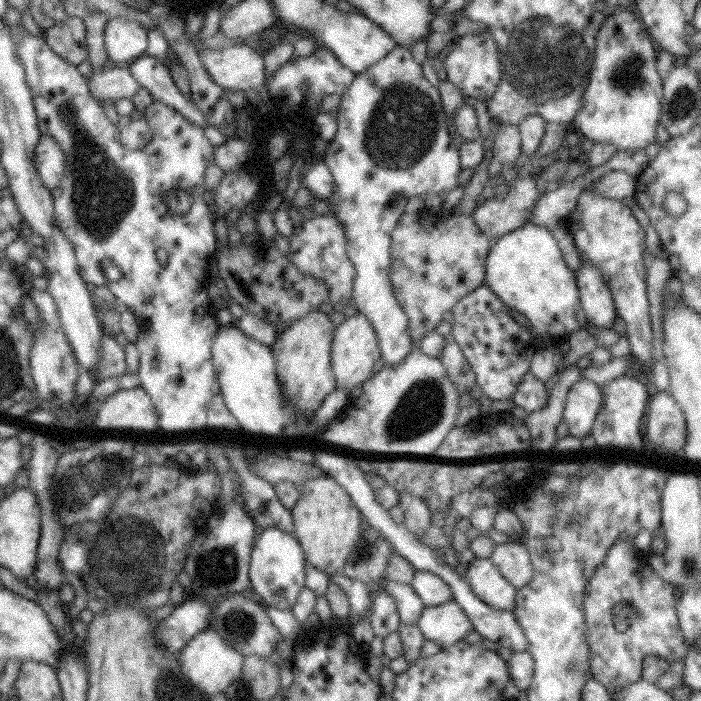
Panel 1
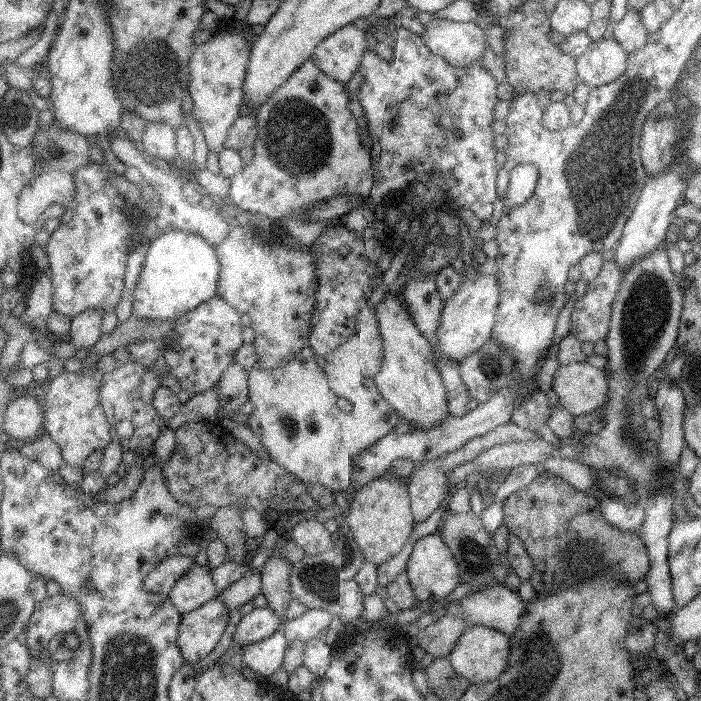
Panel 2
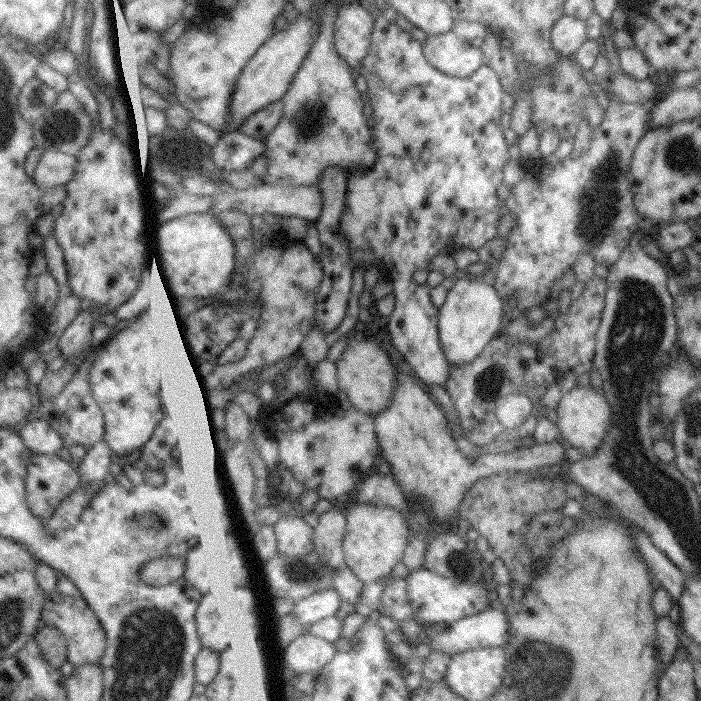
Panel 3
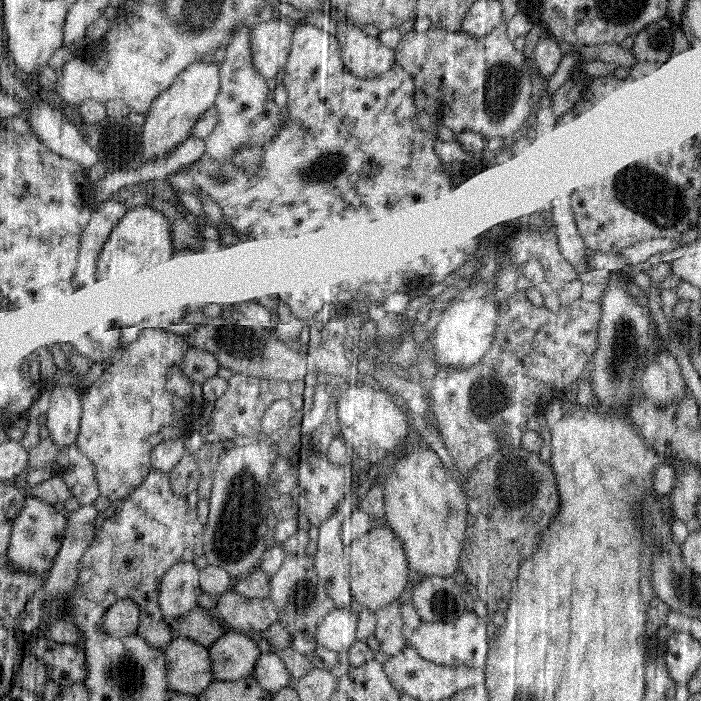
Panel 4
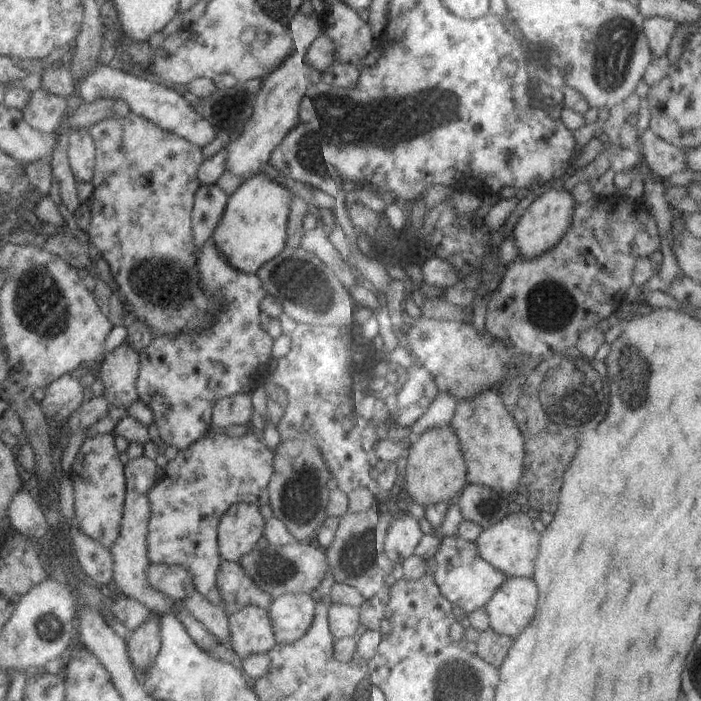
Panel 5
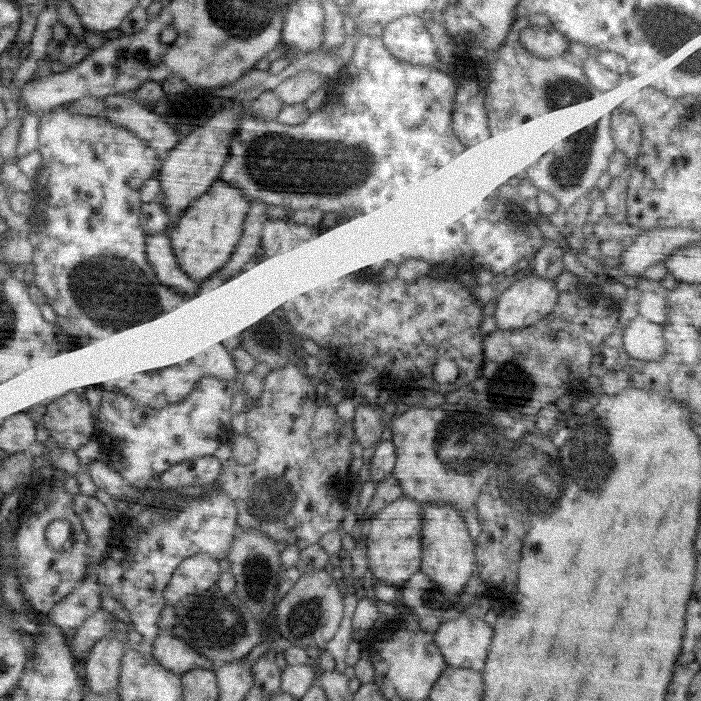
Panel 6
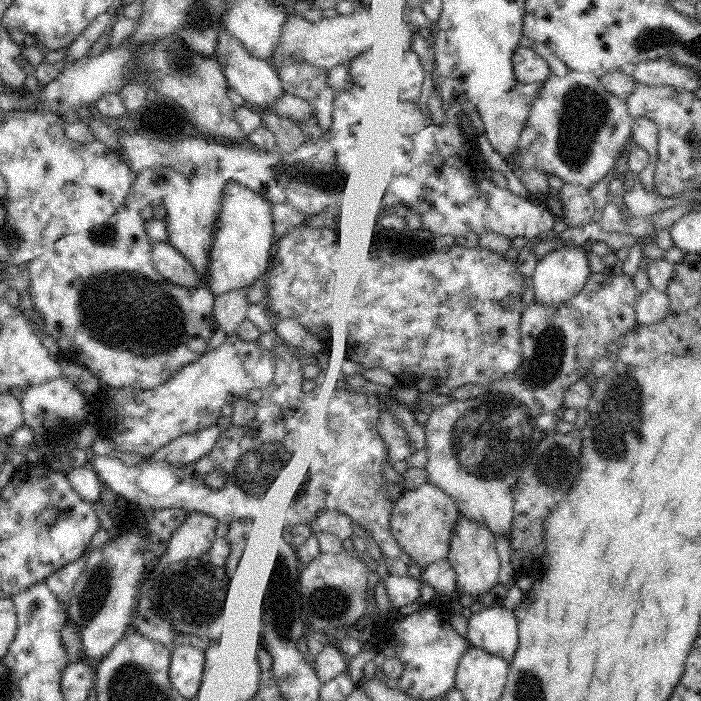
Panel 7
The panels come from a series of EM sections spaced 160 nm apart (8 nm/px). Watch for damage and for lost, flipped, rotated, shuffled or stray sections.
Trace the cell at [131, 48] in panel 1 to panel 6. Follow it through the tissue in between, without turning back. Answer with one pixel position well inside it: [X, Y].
[541, 42]

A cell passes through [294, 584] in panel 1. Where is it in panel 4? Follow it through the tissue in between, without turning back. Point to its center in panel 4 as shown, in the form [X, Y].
[466, 642]

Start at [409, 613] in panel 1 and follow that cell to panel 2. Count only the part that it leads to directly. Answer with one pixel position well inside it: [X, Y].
[304, 629]

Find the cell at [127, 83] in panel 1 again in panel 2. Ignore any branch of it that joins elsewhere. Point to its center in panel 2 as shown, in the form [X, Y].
[603, 61]

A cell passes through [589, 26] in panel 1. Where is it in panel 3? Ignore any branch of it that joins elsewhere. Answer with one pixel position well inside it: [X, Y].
[138, 33]

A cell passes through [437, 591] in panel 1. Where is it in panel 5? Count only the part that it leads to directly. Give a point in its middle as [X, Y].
[292, 616]

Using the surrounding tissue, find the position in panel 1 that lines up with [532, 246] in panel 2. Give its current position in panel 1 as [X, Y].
[169, 276]

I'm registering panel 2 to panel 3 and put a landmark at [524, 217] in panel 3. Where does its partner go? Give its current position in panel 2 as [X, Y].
[529, 199]

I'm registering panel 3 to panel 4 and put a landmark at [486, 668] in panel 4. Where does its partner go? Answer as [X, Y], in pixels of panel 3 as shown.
[494, 630]

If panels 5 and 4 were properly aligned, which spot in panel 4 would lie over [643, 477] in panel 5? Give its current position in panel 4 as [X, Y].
[585, 575]

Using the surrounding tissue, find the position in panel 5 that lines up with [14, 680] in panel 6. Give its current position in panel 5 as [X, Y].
[64, 643]

